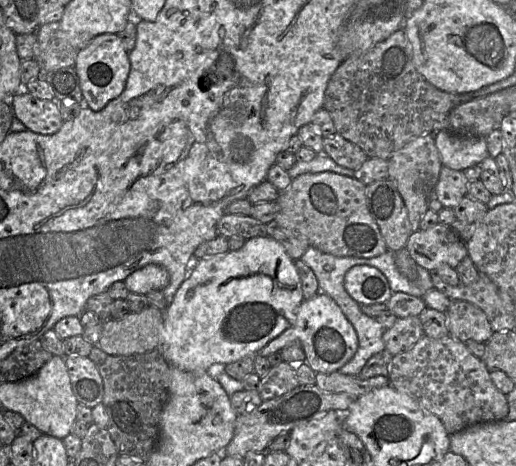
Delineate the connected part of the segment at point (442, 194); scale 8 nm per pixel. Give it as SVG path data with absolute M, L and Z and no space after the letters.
M442 166L434 189L434 197L442 207L454 208L467 195L468 183L463 171Z

